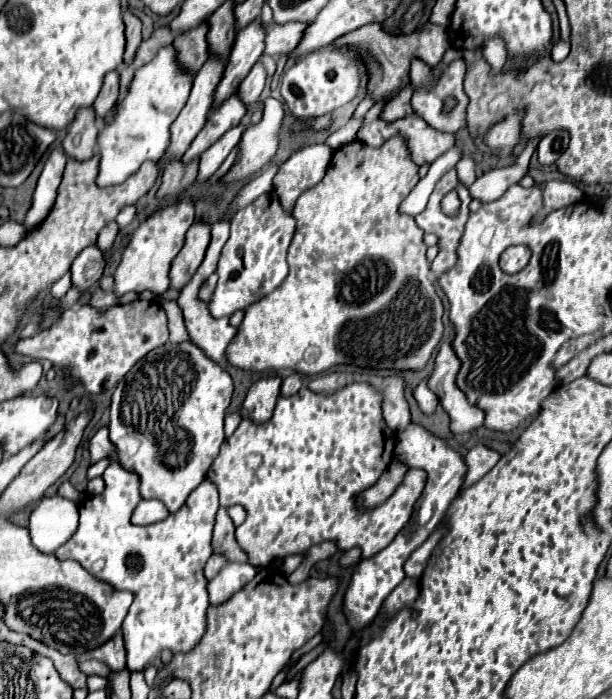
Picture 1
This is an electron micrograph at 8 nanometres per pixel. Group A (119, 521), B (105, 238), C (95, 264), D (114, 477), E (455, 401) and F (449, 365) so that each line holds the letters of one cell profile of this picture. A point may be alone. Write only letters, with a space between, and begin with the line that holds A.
A D
B
C
E F

